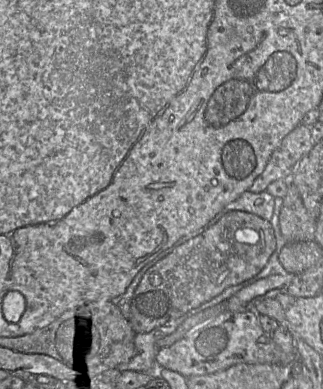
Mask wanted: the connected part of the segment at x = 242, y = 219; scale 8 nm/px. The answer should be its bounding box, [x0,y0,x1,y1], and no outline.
[129,210,276,333]

